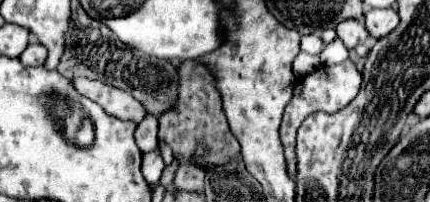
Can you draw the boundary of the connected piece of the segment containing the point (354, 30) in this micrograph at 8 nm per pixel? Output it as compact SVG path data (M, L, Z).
M349 18L345 22L337 24L337 36L343 40L347 48L355 48L357 44L363 44L369 38L369 32L365 30L365 24L361 20Z

